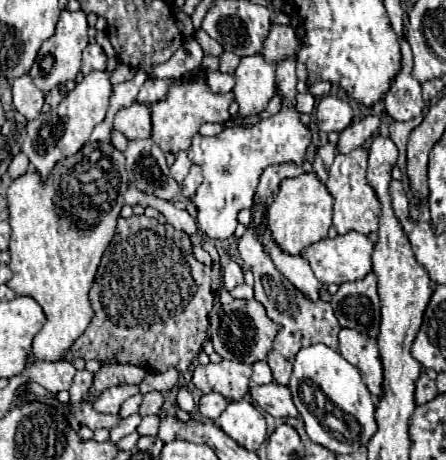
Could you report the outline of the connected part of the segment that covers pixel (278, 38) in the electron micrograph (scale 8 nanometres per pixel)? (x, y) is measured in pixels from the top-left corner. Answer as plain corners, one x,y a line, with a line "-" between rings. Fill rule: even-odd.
271,23
269,35
263,41
263,55
267,55
267,59
271,59
271,63
277,63
279,59
283,59
283,55
293,55
297,51
297,47
299,47
299,43
297,43
293,27

